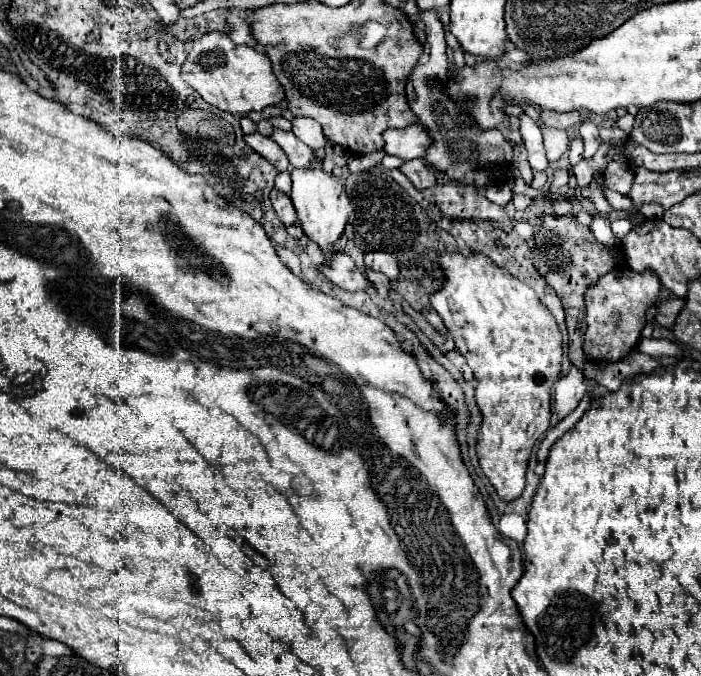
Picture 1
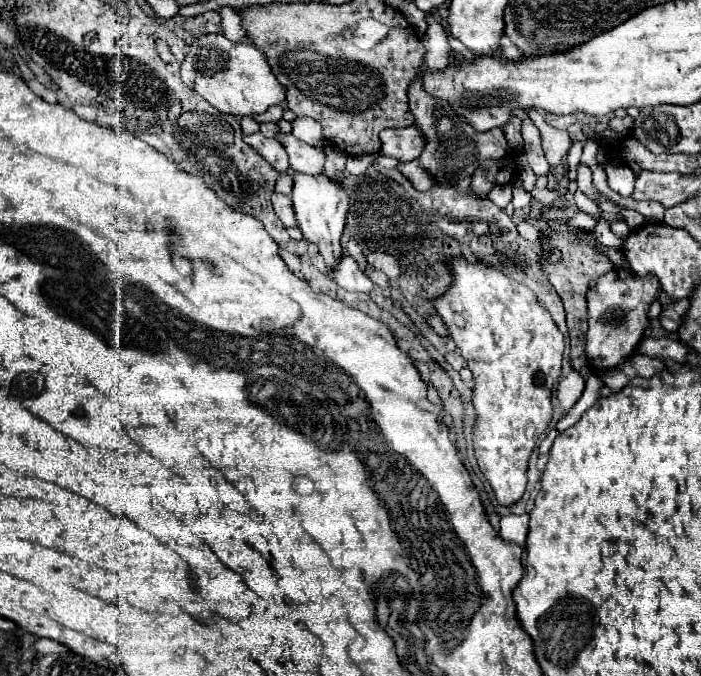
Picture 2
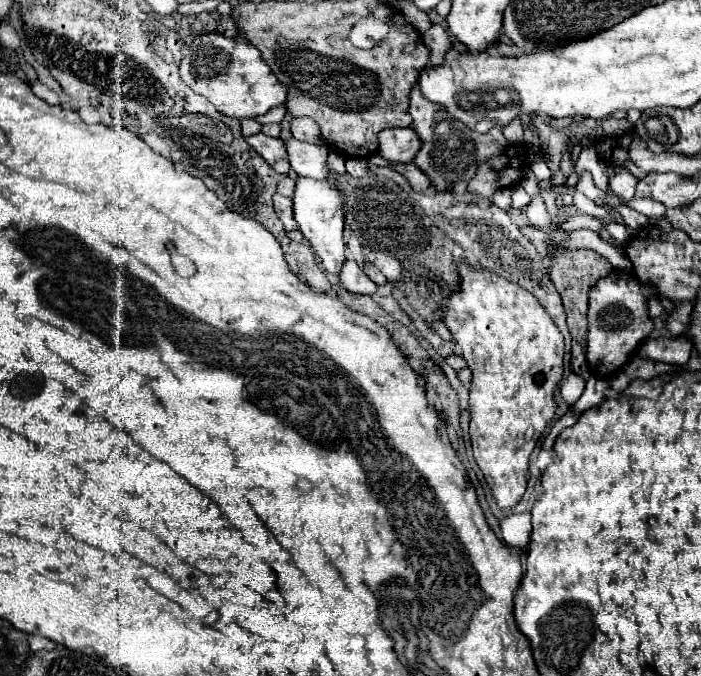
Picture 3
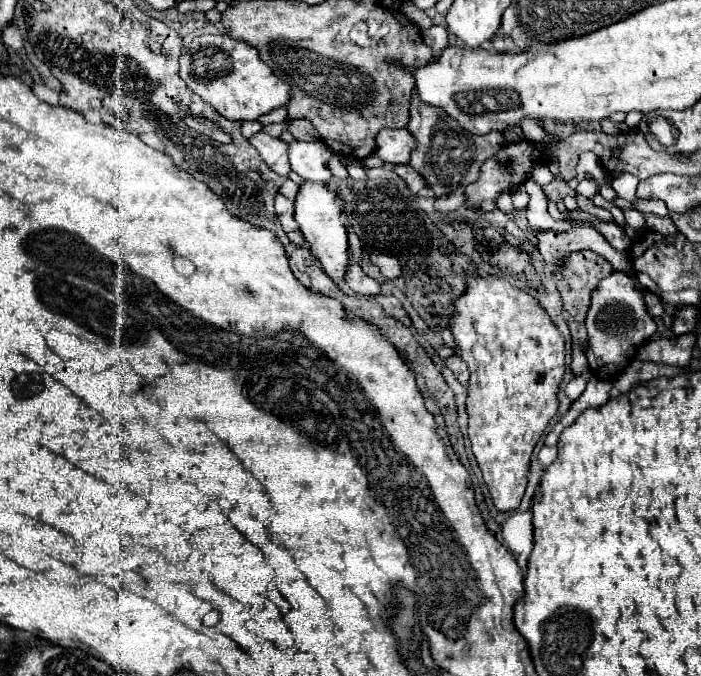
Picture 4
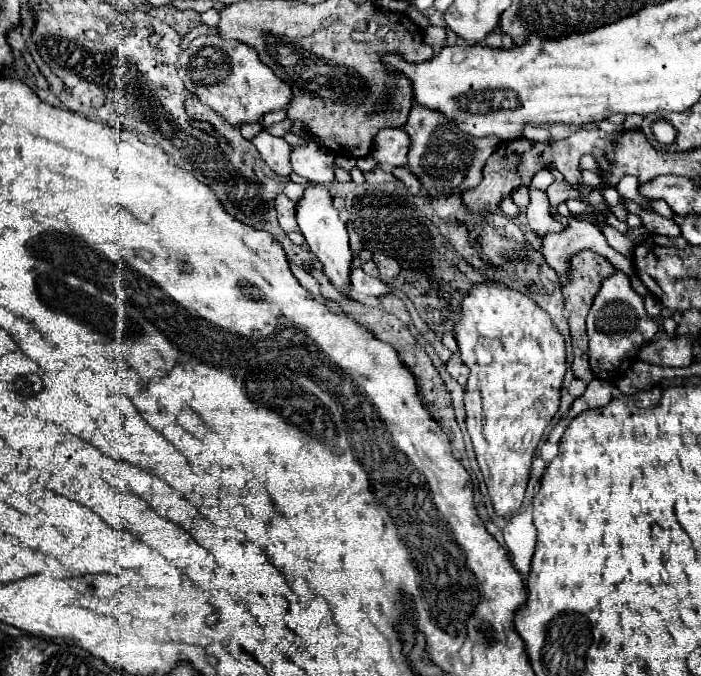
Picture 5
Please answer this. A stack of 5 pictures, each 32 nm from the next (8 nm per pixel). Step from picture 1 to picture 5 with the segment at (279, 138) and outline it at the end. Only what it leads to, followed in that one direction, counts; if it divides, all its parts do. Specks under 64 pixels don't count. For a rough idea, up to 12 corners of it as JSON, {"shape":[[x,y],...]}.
{"shape":[[316,144],[292,148],[292,168],[314,184],[332,184],[334,154]]}

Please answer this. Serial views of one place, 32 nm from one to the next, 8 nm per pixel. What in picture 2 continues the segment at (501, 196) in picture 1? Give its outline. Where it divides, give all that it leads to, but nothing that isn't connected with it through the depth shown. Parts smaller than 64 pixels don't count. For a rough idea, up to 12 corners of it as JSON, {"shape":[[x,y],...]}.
{"shape":[[496,186],[488,198],[506,208],[512,200],[510,186]]}

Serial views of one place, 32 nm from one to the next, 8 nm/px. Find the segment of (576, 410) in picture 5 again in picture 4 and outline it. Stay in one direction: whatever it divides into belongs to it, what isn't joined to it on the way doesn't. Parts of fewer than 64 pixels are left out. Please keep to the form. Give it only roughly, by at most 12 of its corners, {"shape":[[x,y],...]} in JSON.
{"shape":[[592,378],[584,394],[546,436],[546,444],[556,444],[562,430],[580,412],[610,400],[610,382]]}

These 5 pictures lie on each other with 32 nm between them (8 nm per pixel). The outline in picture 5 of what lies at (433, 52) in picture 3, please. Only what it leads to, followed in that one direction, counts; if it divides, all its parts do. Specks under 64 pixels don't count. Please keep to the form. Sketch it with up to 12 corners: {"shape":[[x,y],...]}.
{"shape":[[438,26],[424,28],[424,42],[442,50],[446,30]]}

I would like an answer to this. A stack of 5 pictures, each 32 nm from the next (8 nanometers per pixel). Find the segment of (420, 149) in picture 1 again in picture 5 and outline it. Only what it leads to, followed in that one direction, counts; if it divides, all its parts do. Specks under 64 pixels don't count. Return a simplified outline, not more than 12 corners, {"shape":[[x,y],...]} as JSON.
{"shape":[[382,130],[370,156],[386,170],[406,166],[410,138]]}

